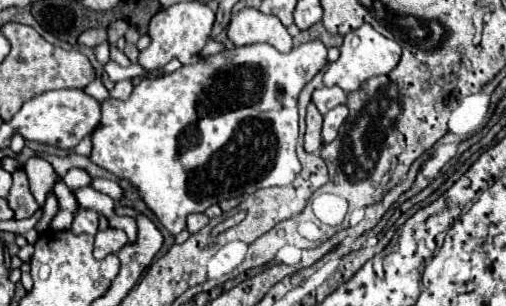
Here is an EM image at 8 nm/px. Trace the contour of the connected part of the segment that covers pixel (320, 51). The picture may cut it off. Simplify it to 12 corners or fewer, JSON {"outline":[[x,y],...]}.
{"outline":[[326,47],[226,49],[102,103],[90,159],[178,235],[300,173]]}

